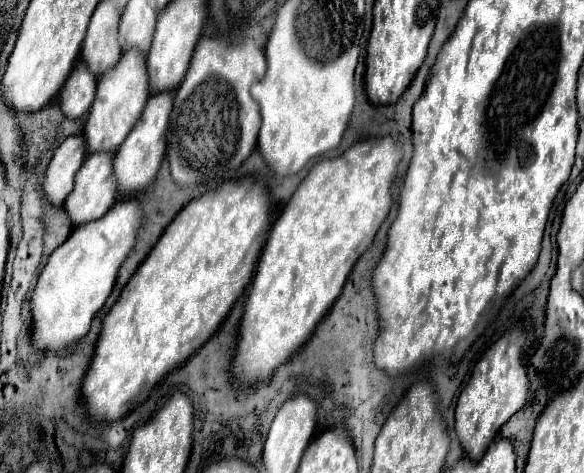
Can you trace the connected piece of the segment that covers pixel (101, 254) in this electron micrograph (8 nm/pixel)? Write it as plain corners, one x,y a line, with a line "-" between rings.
117,200
103,218
75,228
71,236
49,256
31,296
31,344
35,350
63,350
89,332
93,316
103,308
123,260
135,246
141,214
137,200

